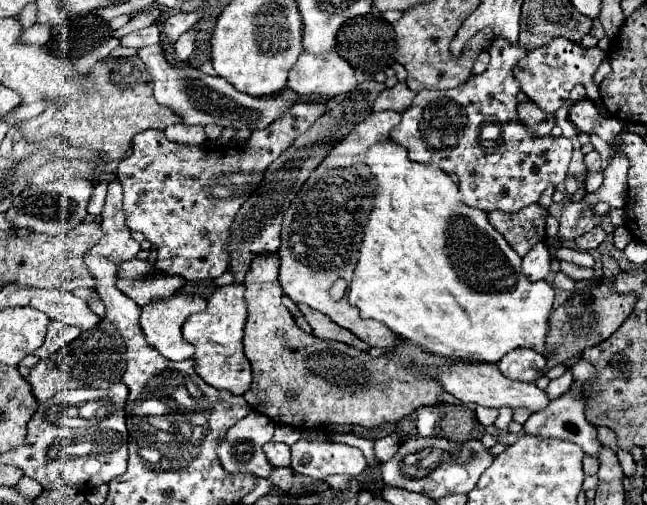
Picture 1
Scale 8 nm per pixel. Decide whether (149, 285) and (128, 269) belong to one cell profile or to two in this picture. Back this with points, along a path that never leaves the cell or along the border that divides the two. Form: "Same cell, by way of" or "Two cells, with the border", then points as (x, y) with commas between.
Two cells, with the border (121, 277), (140, 279), (144, 276), (149, 276), (158, 272)

